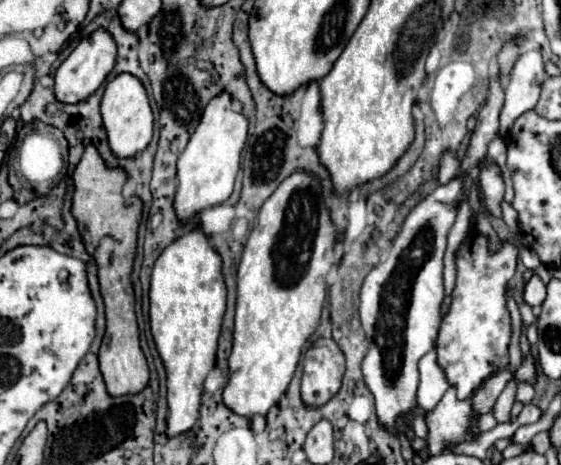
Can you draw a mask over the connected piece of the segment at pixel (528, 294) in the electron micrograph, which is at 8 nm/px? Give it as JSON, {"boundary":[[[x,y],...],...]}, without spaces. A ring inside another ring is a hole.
{"boundary":[[[531,275],[531,279],[525,283],[525,293],[523,299],[531,307],[539,307],[545,301],[545,283],[541,281],[539,275]]]}

